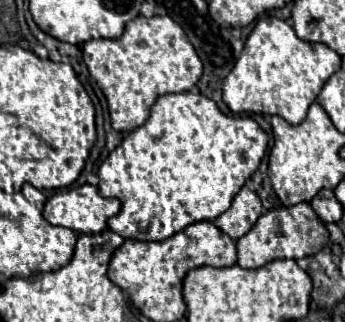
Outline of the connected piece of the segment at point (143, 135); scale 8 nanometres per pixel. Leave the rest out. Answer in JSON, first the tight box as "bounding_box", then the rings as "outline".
{"bounding_box":[97,91,267,241],"outline":[[[185,91],[161,95],[153,103],[149,119],[135,131],[129,131],[97,171],[101,195],[121,201],[121,211],[109,219],[109,229],[123,239],[163,241],[191,223],[217,219],[231,207],[233,197],[257,171],[267,143],[267,133],[251,117],[229,117],[213,99],[201,93]]]}

